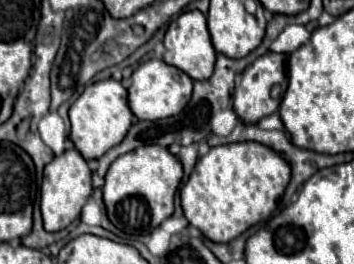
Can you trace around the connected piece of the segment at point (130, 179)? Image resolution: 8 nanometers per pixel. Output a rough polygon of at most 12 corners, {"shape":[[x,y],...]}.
{"shape":[[164,147],[120,155],[102,199],[114,227],[148,235],[174,211],[180,161]]}

